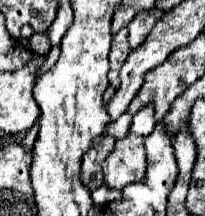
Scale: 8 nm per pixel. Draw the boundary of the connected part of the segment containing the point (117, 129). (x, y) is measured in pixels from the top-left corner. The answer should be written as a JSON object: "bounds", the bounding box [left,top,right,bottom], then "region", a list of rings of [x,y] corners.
{"bounds":[105,111,133,139],"region":[[[127,111],[127,113],[121,115],[117,121],[109,123],[109,125],[105,127],[105,135],[113,135],[115,139],[125,137],[125,135],[127,135],[127,129],[129,129],[129,125],[131,125],[131,117],[133,117],[133,111]]]}

